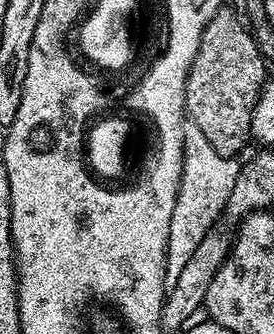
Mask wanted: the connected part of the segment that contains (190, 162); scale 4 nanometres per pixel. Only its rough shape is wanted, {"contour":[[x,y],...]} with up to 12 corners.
{"contour":[[182,127],[182,183],[166,245],[172,280],[215,229],[240,162]]}

